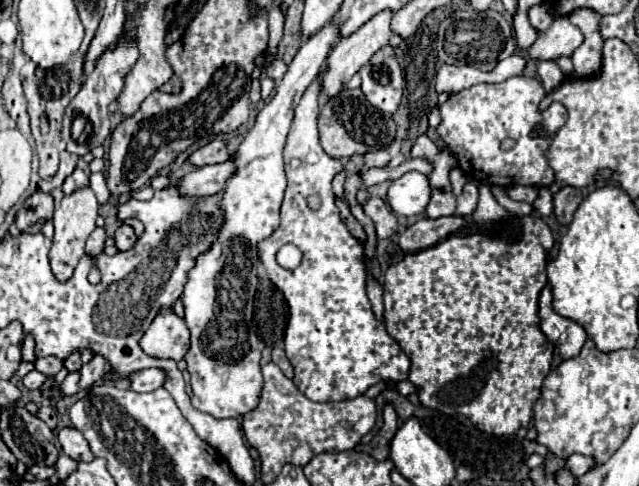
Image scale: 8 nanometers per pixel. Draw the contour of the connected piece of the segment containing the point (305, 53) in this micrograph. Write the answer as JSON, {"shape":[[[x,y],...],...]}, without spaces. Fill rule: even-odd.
{"shape":[[[334,18],[316,36],[308,38],[284,78],[280,80],[272,100],[260,110],[254,128],[248,132],[236,152],[236,174],[226,182],[220,206],[224,208],[224,230],[216,238],[216,246],[196,262],[184,286],[184,320],[190,330],[190,350],[184,356],[190,372],[192,406],[214,418],[238,418],[252,412],[260,402],[262,372],[260,350],[264,344],[250,330],[254,312],[254,294],[258,286],[258,254],[256,244],[268,238],[280,226],[280,204],[286,188],[284,146],[292,128],[296,106],[312,78],[326,62],[340,20]]]}

